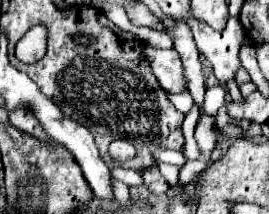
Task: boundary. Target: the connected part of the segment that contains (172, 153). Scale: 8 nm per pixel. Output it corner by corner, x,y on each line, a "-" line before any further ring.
170,149
159,150
159,152
155,154
155,158
157,158
159,164
165,163
166,161
168,164
176,165
178,167
182,167
187,161
183,152

